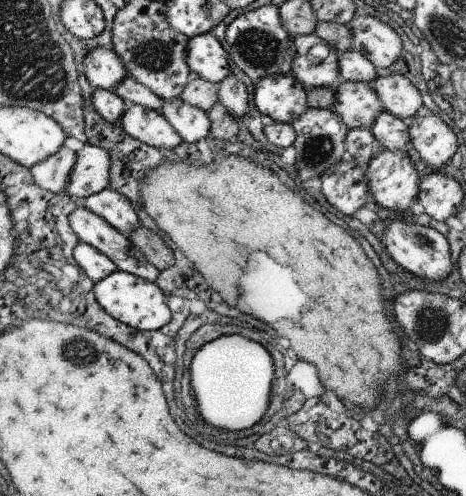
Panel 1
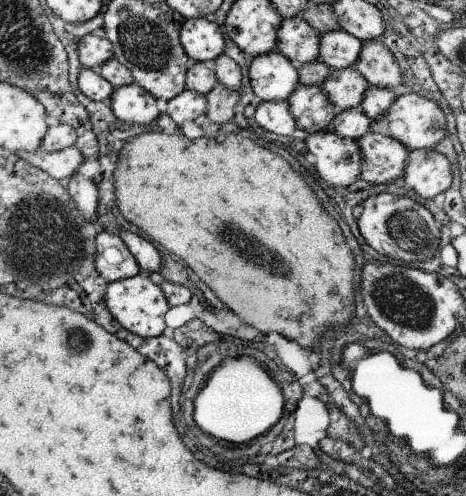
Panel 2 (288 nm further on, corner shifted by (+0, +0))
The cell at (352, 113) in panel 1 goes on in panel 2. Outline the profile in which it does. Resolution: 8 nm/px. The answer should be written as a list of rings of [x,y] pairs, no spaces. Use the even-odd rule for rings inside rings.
[[[353,66],[347,70],[333,70],[321,84],[321,90],[327,94],[329,102],[335,104],[341,112],[359,108],[367,88],[369,82]]]

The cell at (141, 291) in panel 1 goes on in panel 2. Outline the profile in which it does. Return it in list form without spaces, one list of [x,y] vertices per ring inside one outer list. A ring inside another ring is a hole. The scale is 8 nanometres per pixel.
[[[137,274],[133,278],[121,280],[121,282],[111,282],[107,284],[105,290],[105,304],[107,310],[111,312],[111,316],[129,332],[141,336],[141,338],[157,338],[161,336],[165,324],[163,324],[163,316],[169,310],[167,302],[165,302],[165,294],[161,290],[161,286],[157,286],[157,282],[149,276]]]

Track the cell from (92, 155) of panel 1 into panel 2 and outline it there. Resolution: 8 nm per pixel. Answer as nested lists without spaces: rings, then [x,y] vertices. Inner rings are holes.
[[[41,148],[33,152],[15,152],[21,160],[25,160],[29,166],[35,166],[49,176],[53,176],[59,182],[67,182],[75,172],[77,166],[83,162],[83,154],[77,148],[65,148],[59,152],[45,152]]]

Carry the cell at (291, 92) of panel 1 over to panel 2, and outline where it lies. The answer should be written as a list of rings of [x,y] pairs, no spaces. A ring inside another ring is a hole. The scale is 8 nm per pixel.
[[[273,50],[251,60],[249,82],[261,102],[285,102],[299,86],[299,74],[291,60]]]

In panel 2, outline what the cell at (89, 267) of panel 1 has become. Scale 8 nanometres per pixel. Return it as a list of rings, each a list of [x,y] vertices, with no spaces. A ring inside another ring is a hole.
[[[101,230],[97,236],[95,268],[105,278],[107,284],[133,278],[141,272],[139,264],[135,262],[133,254],[127,250],[127,246],[119,238],[119,234],[115,236],[107,230]]]

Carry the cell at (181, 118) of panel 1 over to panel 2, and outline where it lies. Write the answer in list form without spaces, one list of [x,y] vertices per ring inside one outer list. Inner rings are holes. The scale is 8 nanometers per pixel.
[[[183,90],[181,94],[177,94],[177,98],[171,98],[167,102],[165,108],[167,116],[177,124],[177,128],[181,128],[183,122],[195,120],[197,116],[207,112],[207,100],[205,96],[193,92],[193,90]]]

